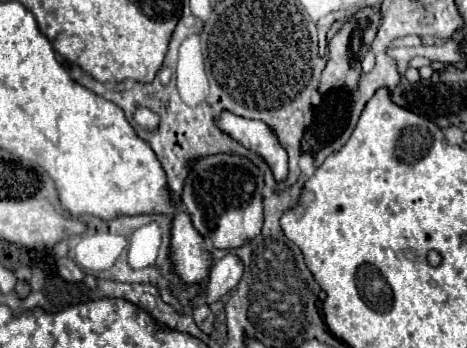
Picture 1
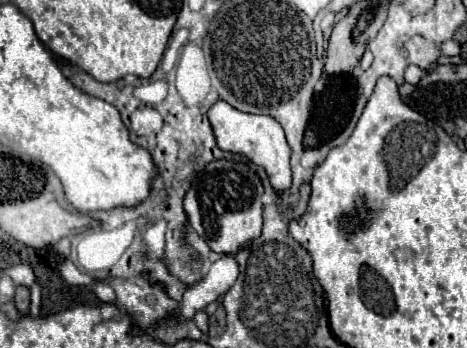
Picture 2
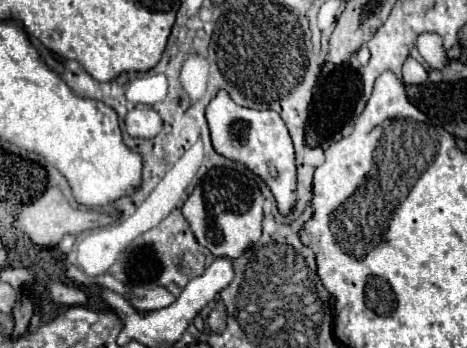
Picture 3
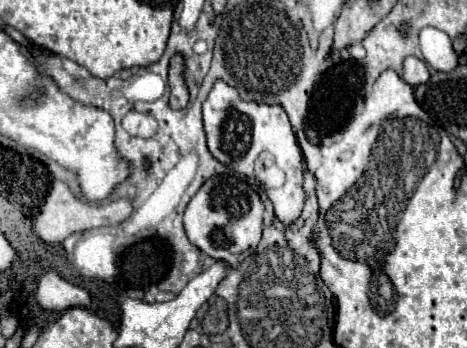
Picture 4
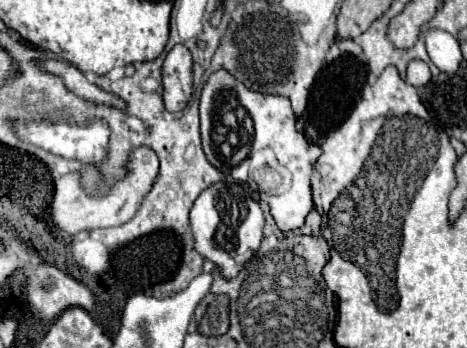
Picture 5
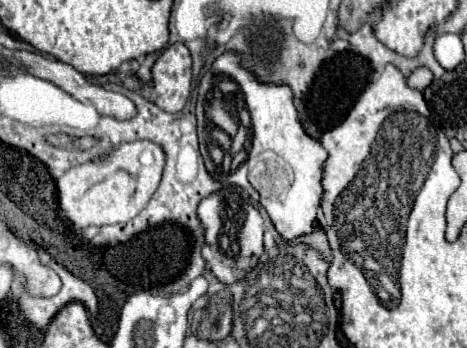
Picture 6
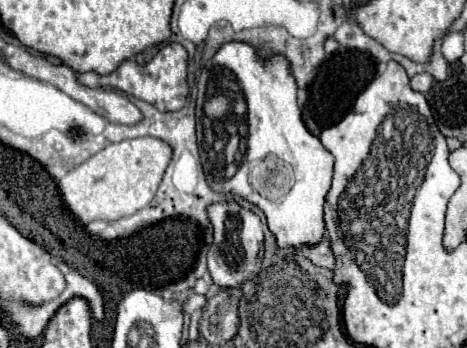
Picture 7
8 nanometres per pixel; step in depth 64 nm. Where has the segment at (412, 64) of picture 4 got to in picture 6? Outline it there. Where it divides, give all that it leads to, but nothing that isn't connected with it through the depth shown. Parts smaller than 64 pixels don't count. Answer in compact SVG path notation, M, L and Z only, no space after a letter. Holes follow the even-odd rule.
M418 68L408 76L408 86L414 90L424 90L432 82L432 72L428 68Z

